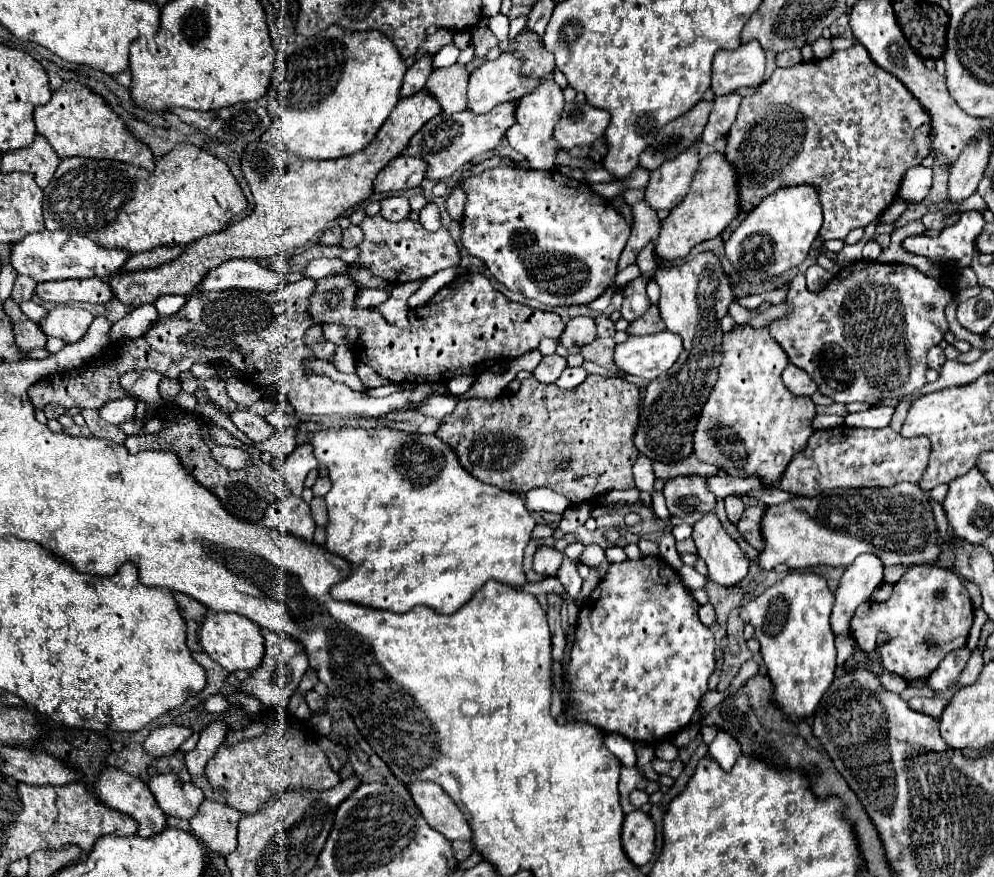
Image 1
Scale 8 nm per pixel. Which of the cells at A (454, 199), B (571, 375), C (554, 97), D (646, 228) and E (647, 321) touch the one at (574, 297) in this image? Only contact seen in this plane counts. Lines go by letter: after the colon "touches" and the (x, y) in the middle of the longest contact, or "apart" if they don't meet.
A: touches (465, 203)
B: apart
C: touches (542, 169)
D: touches (624, 247)
E: apart

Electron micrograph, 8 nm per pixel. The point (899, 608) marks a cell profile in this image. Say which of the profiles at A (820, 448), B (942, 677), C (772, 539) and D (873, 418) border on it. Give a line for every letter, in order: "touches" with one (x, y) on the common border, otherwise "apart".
A: apart
B: touches (942, 659)
C: touches (920, 564)
D: apart

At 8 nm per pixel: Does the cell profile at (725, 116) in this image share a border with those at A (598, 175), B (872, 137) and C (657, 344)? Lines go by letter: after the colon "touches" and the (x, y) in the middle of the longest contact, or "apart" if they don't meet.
A: apart
B: touches (736, 116)
C: apart

